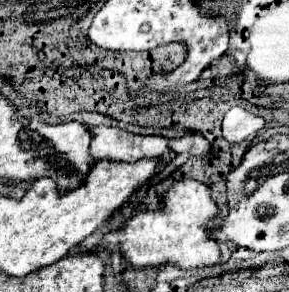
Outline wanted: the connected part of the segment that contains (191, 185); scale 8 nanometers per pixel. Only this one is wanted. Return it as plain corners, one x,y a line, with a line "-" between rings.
193,179
175,181
165,201
161,203
161,209
149,211
143,205
137,205
125,219
125,225
121,229
105,235
99,251
119,251
133,267
159,267
165,263
173,263
181,269
195,269
215,265
221,253
219,243
209,237
207,223
217,215
219,211
215,201
211,199
211,191
207,185

